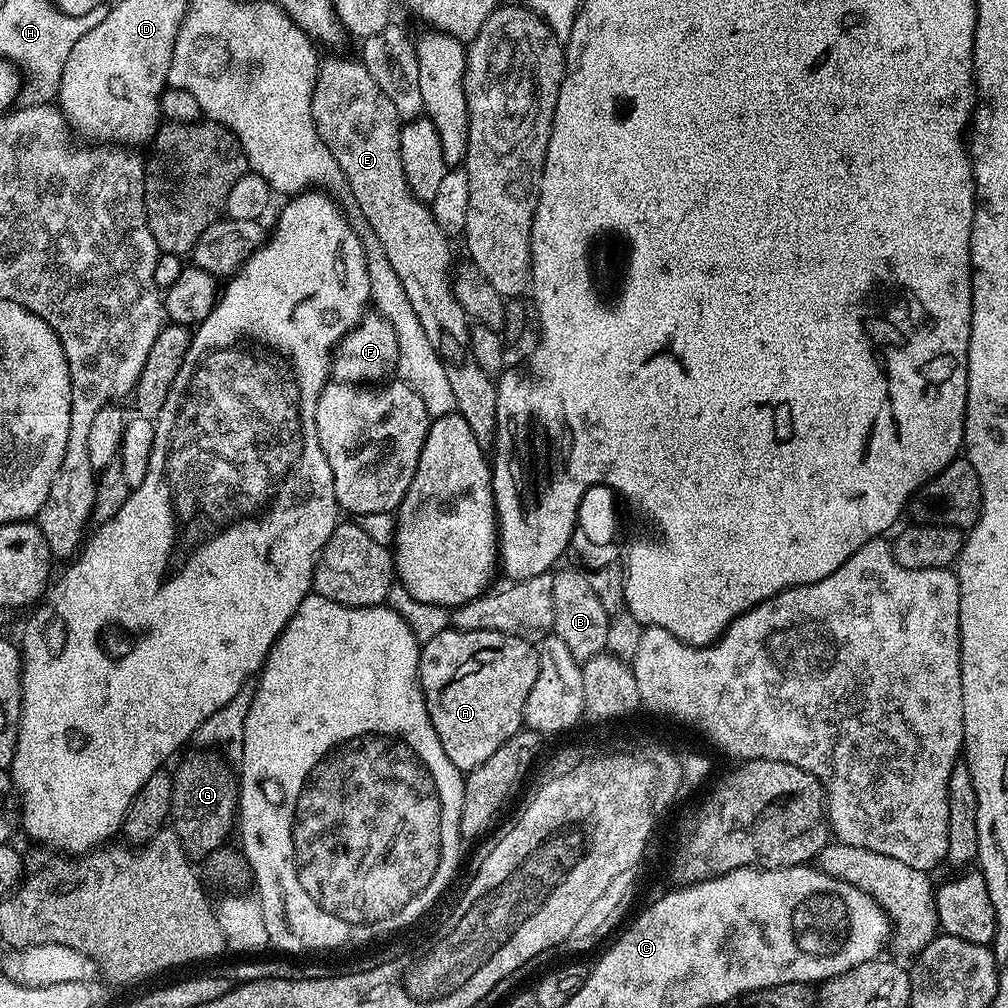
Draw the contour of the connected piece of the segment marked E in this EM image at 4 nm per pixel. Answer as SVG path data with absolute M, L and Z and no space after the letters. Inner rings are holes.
M332 56L329 60L321 59L316 69L316 85L312 95L312 117L316 123L322 142L334 154L338 166L342 166L342 174L346 174L346 182L374 234L378 234L378 242L382 242L382 250L386 250L386 258L390 258L390 266L394 266L394 274L398 274L398 282L406 290L406 298L410 298L410 306L418 318L426 338L430 338L430 346L438 354L442 366L446 370L446 378L450 382L450 391L454 394L455 411L466 418L466 426L474 438L478 438L478 446L488 450L496 443L496 384L493 377L487 376L478 366L474 354L470 350L470 321L464 313L463 306L452 289L450 268L452 252L448 249L449 237L434 222L431 207L419 200L410 190L406 182L406 174L402 170L402 150L400 149L400 129L402 121L394 110L390 98L378 90L378 82L370 78L370 70L359 59L343 60L340 56Z

